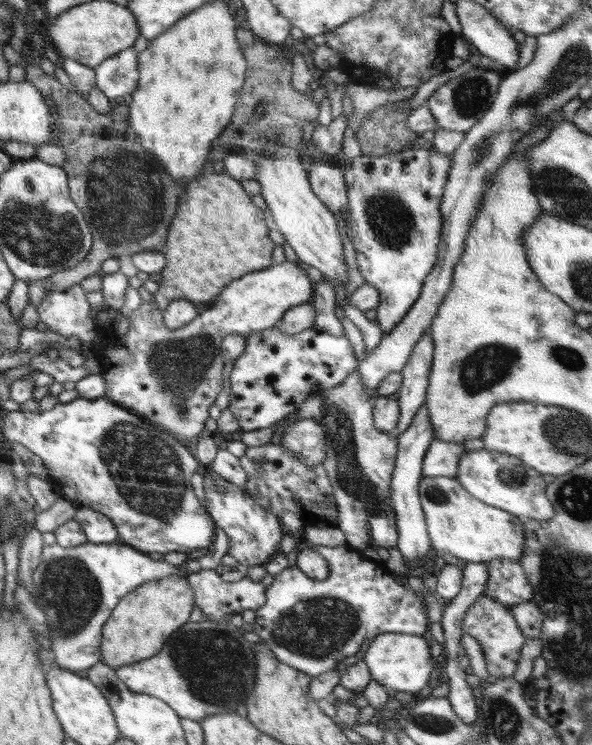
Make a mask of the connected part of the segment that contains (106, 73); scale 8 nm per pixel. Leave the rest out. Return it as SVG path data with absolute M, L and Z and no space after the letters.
M128 48L94 68L96 87L113 102L120 102L123 96L136 90L140 76L137 57L138 53Z

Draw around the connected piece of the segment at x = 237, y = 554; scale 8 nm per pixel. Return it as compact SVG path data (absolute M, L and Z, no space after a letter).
M210 467L203 468L203 490L206 503L204 506L218 530L220 527L219 532L226 538L229 546L227 553L245 568L266 563L285 535L280 518L255 504L243 487L231 484L215 474Z

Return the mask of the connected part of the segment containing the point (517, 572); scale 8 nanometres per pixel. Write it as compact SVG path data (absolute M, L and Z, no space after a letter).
M494 559L488 563L488 584L484 596L494 598L505 609L512 610L520 602L532 602L533 592L520 561Z

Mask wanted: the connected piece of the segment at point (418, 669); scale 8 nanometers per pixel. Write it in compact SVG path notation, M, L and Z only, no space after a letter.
M386 633L374 637L364 654L364 662L369 668L371 680L394 692L415 693L422 690L434 670L427 636L414 634Z

